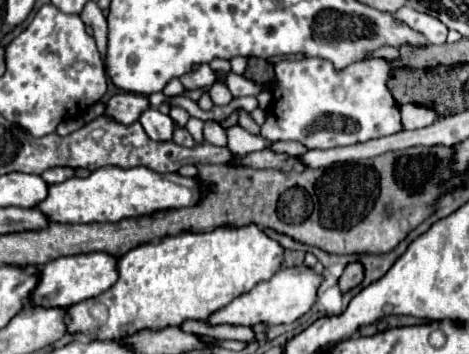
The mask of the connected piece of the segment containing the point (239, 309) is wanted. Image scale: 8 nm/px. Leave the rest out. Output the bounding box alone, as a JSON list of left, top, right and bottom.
[208,264,324,326]

